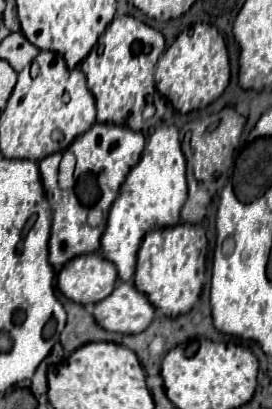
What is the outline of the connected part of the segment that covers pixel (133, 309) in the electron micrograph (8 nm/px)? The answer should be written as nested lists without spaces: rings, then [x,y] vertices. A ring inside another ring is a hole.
[[[119,283],[115,291],[95,305],[99,327],[115,333],[141,333],[149,327],[155,307],[141,295],[133,283]]]

